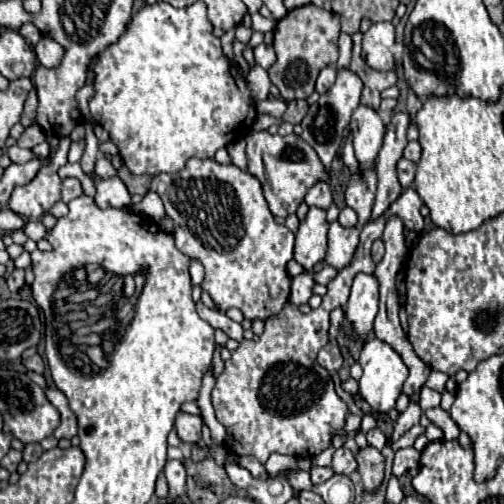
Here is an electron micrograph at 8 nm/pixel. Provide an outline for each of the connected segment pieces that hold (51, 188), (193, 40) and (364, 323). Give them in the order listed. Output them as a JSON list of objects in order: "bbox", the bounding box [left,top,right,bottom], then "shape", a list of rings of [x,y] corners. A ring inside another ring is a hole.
[{"bbox":[9,138,71,220],"shape":[[[61,138],[57,150],[49,156],[49,162],[37,172],[37,176],[13,190],[9,198],[9,208],[27,220],[39,220],[59,198],[61,198],[61,178],[57,170],[67,164],[67,150],[71,140]]]},{"bbox":[89,2,257,176],"shape":[[[159,2],[159,4],[145,4],[133,18],[131,18],[131,24],[127,26],[127,30],[121,34],[121,38],[111,44],[109,48],[105,48],[105,52],[101,52],[95,60],[95,80],[93,80],[93,86],[95,86],[95,96],[89,100],[89,110],[93,114],[93,118],[109,132],[109,138],[111,142],[119,148],[119,154],[125,162],[125,166],[133,172],[133,174],[147,174],[147,176],[157,176],[157,174],[173,174],[173,172],[179,172],[181,168],[185,168],[187,160],[189,158],[213,158],[215,152],[219,148],[225,148],[227,144],[231,142],[237,142],[241,138],[245,138],[249,134],[249,130],[253,128],[253,122],[257,118],[257,110],[255,110],[255,102],[251,98],[251,92],[247,88],[247,82],[243,78],[243,74],[239,72],[239,78],[237,78],[237,70],[233,68],[233,64],[223,56],[223,50],[221,50],[221,42],[219,38],[211,36],[211,24],[207,20],[207,8],[205,4],[201,2],[195,2],[193,6],[189,8],[173,8],[171,4],[165,4],[165,2]]]},{"bbox":[345,274,379,340],"shape":[[[357,274],[353,280],[351,296],[345,306],[347,320],[353,326],[353,332],[367,340],[367,334],[373,328],[373,320],[377,316],[377,304],[379,304],[379,282],[375,274]]]}]

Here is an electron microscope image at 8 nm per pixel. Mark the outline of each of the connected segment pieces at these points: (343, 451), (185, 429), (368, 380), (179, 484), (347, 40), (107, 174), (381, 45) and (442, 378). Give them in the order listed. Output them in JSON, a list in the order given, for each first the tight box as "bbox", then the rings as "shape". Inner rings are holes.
[{"bbox":[331,446,357,476],"shape":[[[345,446],[337,448],[335,454],[333,454],[333,466],[331,468],[335,470],[335,474],[345,474],[345,476],[355,472],[357,462],[355,462],[355,456],[351,454],[351,450],[347,450]]]},{"bbox":[175,412,201,444],"shape":[[[185,412],[177,414],[175,430],[183,442],[197,444],[201,440],[201,416],[191,416]]]},{"bbox":[359,340,407,412],"shape":[[[369,340],[359,356],[363,376],[359,380],[361,396],[379,412],[391,412],[407,378],[407,366],[399,354],[385,342]]]},{"bbox":[165,460,187,498],"shape":[[[167,460],[167,464],[165,464],[165,478],[169,482],[169,496],[177,498],[177,496],[185,494],[187,470],[185,470],[183,460]]]},{"bbox":[337,32,351,68],"shape":[[[343,32],[343,38],[339,38],[339,60],[337,68],[347,68],[351,60],[351,36]]]},{"bbox":[95,156,117,178],"shape":[[[99,156],[95,162],[95,174],[99,178],[113,178],[113,176],[117,176],[117,170],[113,168],[113,164],[105,156]]]},{"bbox":[363,22,395,70],"shape":[[[377,22],[371,24],[369,30],[363,34],[363,56],[365,62],[373,70],[393,70],[393,54],[391,46],[395,44],[395,26],[391,22]]]},{"bbox":[425,371,449,391],"shape":[[[432,371],[425,383],[425,386],[434,388],[436,391],[444,391],[449,376],[443,372]]]}]

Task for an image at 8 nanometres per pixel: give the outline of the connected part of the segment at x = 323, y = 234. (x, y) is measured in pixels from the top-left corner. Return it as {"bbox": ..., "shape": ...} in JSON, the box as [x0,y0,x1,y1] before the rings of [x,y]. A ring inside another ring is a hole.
{"bbox":[295,206,329,268],"shape":[[[311,206],[305,220],[299,224],[295,234],[295,260],[305,268],[313,268],[325,258],[329,222],[325,210]]]}

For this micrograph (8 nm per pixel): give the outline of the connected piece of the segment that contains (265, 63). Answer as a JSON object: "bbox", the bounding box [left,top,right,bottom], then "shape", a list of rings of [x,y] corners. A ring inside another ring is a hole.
{"bbox":[253,44,275,70],"shape":[[[259,44],[253,52],[255,52],[255,62],[257,62],[261,68],[265,68],[265,70],[275,62],[275,52],[273,52],[273,48],[267,46],[267,44]]]}

